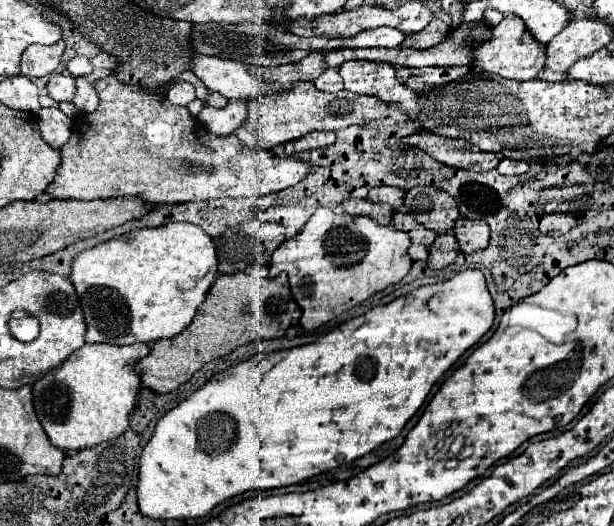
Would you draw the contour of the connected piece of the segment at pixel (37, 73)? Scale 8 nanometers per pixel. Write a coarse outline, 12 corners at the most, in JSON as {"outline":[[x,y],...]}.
{"outline":[[64,41],[30,45],[22,53],[22,75],[50,75],[64,51]]}

